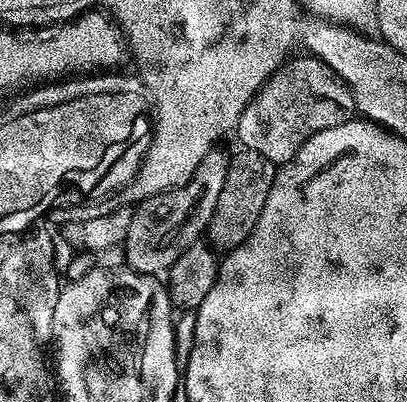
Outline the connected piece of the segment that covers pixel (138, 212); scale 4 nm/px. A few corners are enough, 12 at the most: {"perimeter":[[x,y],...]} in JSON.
{"perimeter":[[228,151],[131,212],[126,265],[170,270],[217,208]]}

